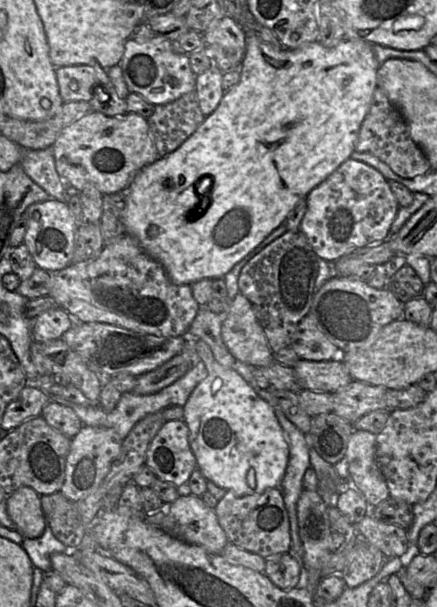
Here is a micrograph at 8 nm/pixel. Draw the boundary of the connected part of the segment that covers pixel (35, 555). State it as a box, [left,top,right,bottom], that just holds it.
[22,523,72,572]

